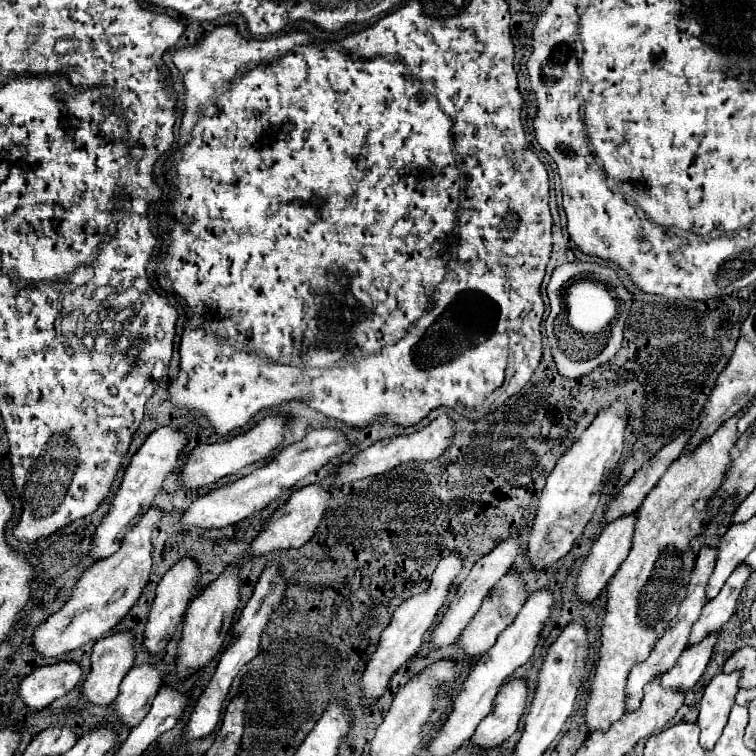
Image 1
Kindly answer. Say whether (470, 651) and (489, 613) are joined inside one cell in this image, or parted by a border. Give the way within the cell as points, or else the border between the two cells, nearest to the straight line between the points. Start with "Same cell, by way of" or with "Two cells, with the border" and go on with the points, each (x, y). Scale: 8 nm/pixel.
Same cell, by way of (477, 632)

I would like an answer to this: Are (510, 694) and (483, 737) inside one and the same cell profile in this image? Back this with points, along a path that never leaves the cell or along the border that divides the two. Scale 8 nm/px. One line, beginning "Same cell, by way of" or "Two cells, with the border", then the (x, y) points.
Same cell, by way of (509, 722)

